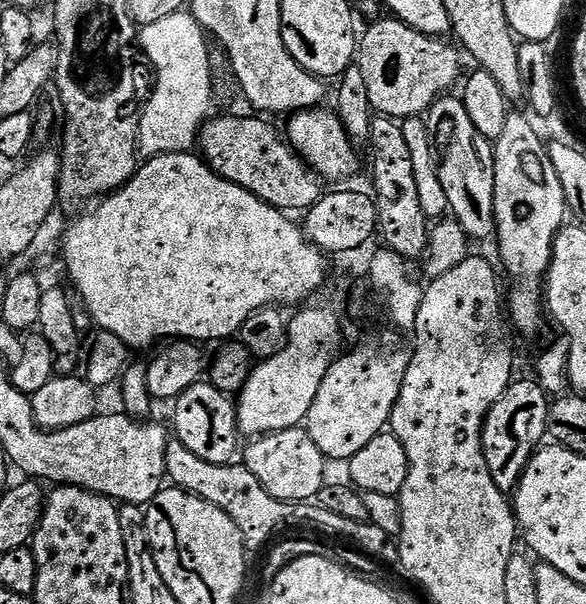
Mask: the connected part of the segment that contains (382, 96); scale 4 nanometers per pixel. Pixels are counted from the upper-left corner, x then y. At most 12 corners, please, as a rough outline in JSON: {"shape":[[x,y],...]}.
{"shape":[[385,16],[359,38],[372,109],[424,115],[462,77],[453,46]]}

